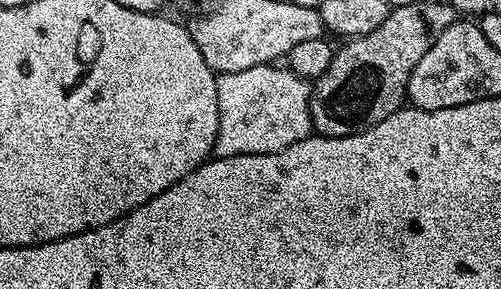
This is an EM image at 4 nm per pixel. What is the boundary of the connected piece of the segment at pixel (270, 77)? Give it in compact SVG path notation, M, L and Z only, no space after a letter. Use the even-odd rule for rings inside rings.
M275 63L250 66L250 70L217 75L218 138L216 156L274 154L313 135L310 98L312 84Z

